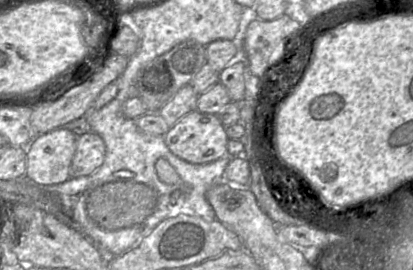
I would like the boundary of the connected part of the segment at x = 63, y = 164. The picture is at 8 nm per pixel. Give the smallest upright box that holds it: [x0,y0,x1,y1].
[26,127,78,185]

